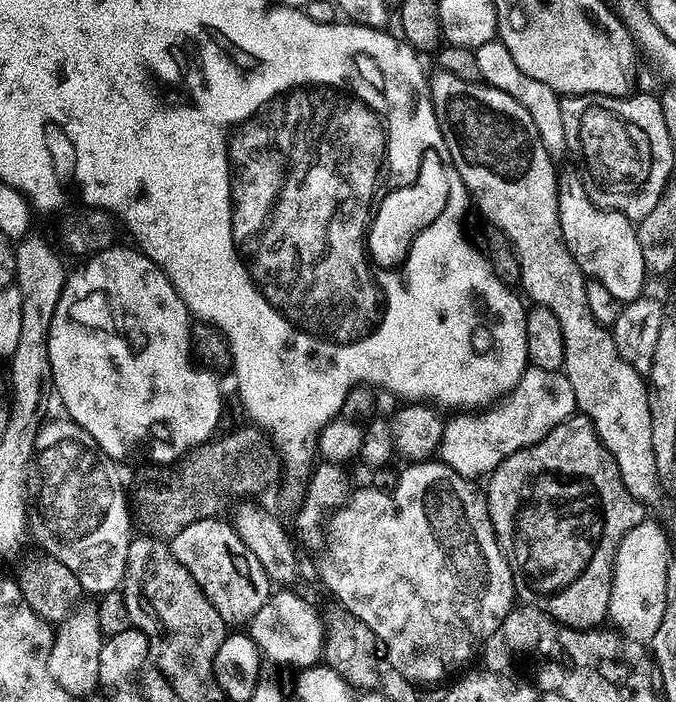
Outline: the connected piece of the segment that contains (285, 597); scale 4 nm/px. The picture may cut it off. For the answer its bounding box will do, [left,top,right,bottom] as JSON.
[250,590,326,670]

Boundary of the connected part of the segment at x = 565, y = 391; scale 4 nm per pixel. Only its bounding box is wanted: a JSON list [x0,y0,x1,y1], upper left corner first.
[437,365,577,480]

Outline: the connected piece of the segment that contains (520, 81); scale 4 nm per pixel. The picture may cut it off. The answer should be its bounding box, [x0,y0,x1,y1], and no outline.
[474,39,566,158]

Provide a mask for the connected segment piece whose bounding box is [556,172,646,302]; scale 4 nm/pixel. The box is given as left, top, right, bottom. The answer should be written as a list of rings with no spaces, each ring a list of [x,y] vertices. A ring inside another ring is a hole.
[[[568,172],[559,177],[556,196],[558,198],[558,218],[562,226],[562,238],[566,242],[566,250],[578,262],[578,266],[584,271],[588,280],[597,280],[614,294],[622,302],[637,300],[638,297],[645,295],[644,276],[646,269],[644,259],[642,258],[642,246],[638,246],[638,234],[636,233],[636,224],[620,212],[608,212],[604,208],[599,208],[596,203],[588,196],[588,188],[585,181],[579,175]]]

